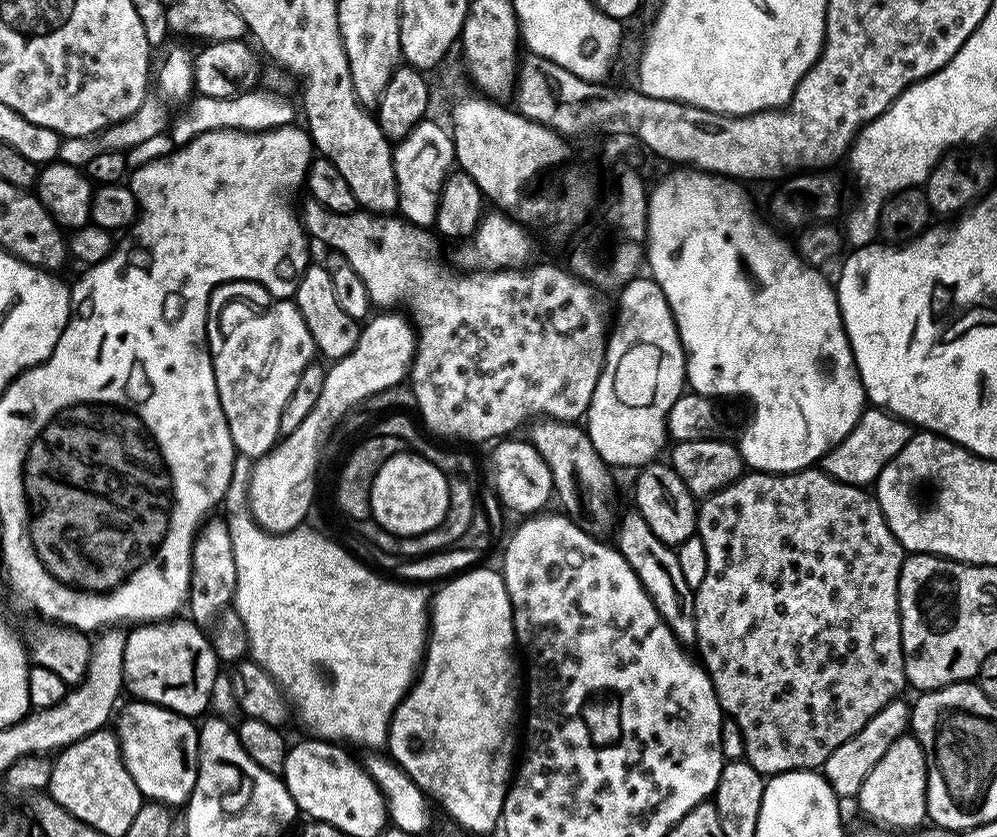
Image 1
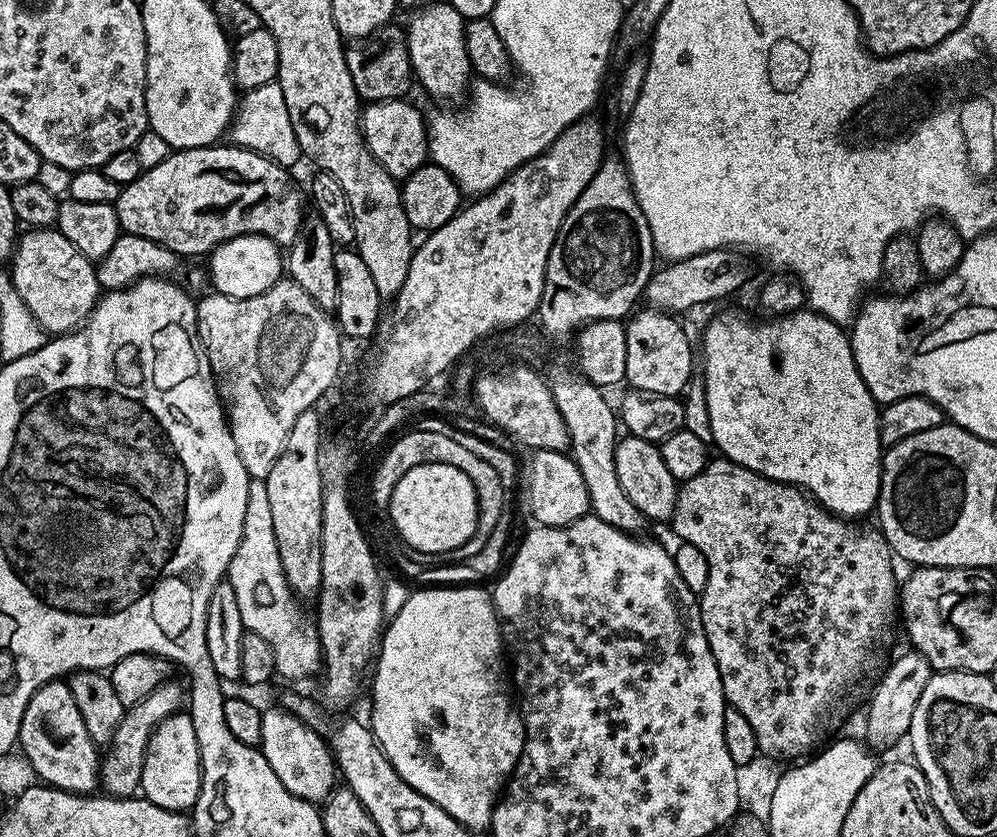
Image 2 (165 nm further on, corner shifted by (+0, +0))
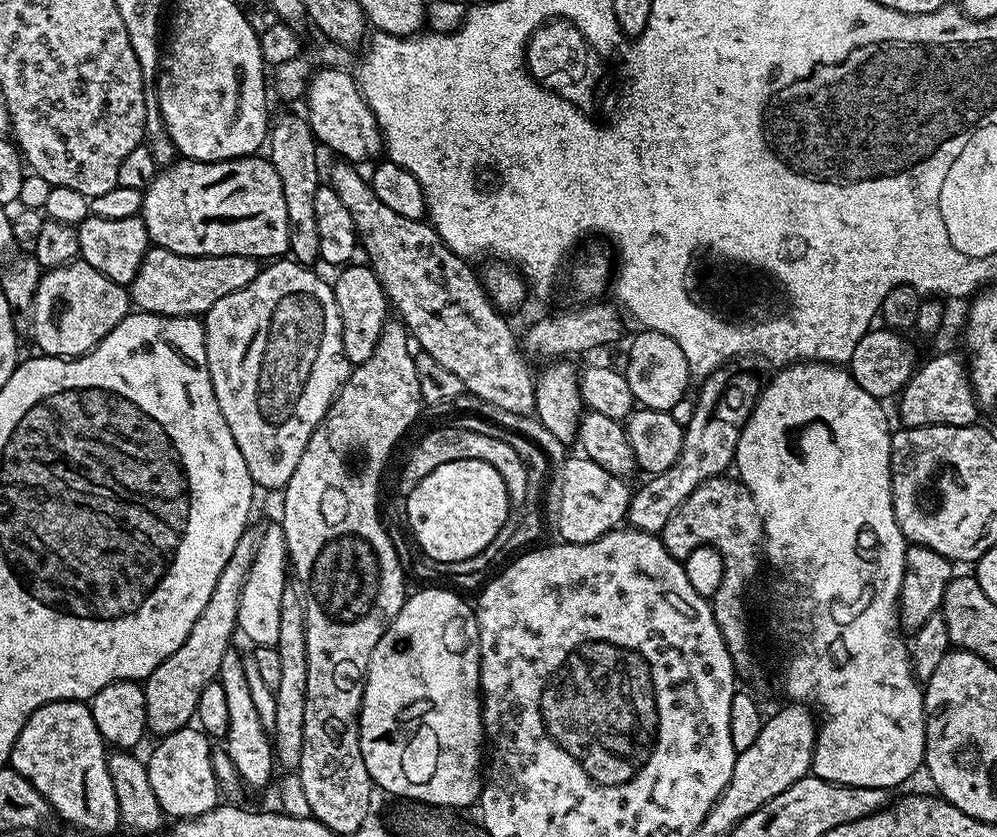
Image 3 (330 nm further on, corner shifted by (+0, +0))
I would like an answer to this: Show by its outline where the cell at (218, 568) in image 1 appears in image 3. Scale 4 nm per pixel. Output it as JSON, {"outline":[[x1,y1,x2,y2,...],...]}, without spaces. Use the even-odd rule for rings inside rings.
{"outline":[[229,650,226,658,222,658,218,683,226,693,226,703,230,713,230,726,226,743,228,756,236,767,236,772,252,788,264,788,272,780,274,769,274,744,269,733,262,726,262,718,258,718,258,710,254,707,254,698,250,694,250,682,246,682,244,669,245,657,239,656,236,650]]}

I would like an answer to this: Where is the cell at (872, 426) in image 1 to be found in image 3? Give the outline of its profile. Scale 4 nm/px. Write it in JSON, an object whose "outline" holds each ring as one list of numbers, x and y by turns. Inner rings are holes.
{"outline":[[944,352,941,356,932,356,924,365,917,367,907,384,899,393,900,424,905,428,921,428,922,426,966,426,973,427,977,423,978,405,976,393,972,391,969,369,956,356]]}

